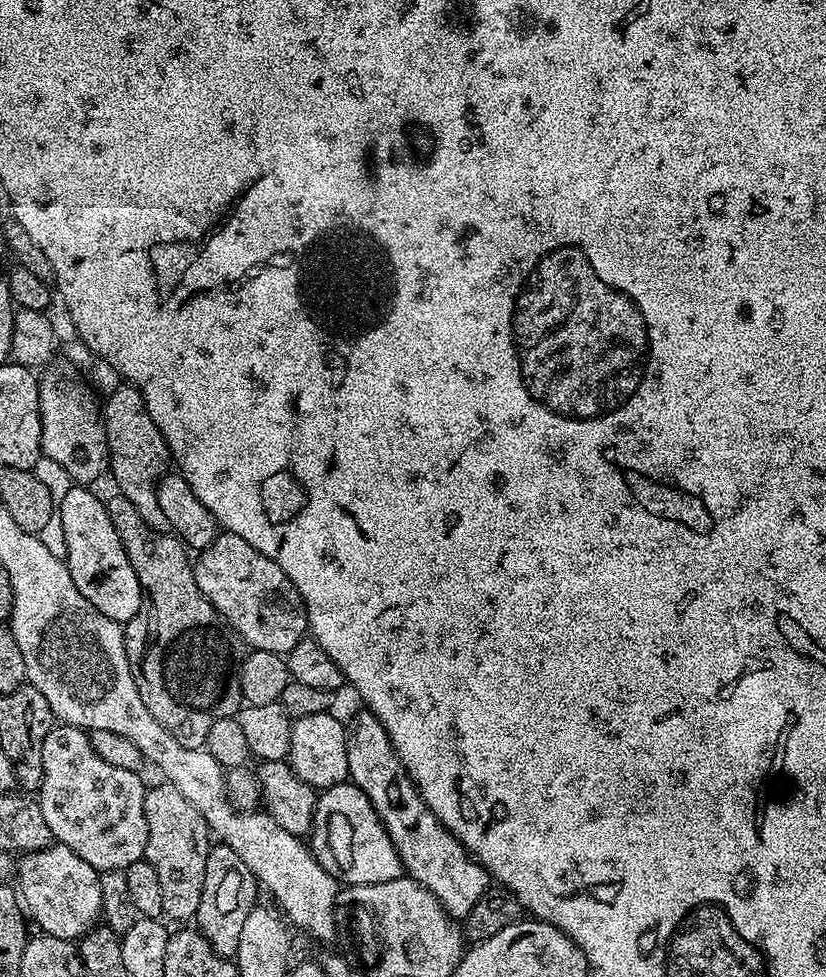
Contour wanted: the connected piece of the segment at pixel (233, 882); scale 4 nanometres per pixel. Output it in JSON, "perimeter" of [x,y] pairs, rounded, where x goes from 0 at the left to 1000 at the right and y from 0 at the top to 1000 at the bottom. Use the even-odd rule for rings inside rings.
{"perimeter":[[[262,862],[252,869],[249,895],[245,903],[245,919],[235,939],[236,949],[259,968],[265,979],[285,980],[288,960],[303,931],[312,924],[312,902],[303,895],[303,886],[278,870],[278,866]]]}

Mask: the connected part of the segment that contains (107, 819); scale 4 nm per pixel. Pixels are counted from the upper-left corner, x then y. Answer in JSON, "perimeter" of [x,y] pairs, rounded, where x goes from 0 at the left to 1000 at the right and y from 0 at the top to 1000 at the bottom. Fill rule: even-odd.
{"perimeter":[[[69,740],[51,759],[51,800],[46,808],[51,837],[56,837],[56,845],[61,845],[64,861],[90,870],[99,882],[109,882],[120,894],[144,893],[173,880],[179,851],[174,832],[177,801],[172,795],[169,790],[146,788],[127,780],[119,768],[114,768],[111,754],[103,746]]]}

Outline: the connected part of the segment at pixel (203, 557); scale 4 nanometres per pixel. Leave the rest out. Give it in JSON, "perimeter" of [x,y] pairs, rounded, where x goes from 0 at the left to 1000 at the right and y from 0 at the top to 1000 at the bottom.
{"perimeter":[[[268,544],[258,557],[238,569],[242,570],[236,570],[232,586],[235,596],[240,596],[240,604],[245,604],[254,620],[259,620],[263,628],[271,634],[272,640],[283,644],[301,664],[347,669],[356,665],[356,661],[361,661],[363,655],[369,654],[374,646],[373,629],[361,604],[354,599],[351,592],[346,592],[344,584],[331,573],[322,571],[322,567],[308,563],[308,559],[298,555],[298,551],[288,551],[288,547],[282,545]]]}

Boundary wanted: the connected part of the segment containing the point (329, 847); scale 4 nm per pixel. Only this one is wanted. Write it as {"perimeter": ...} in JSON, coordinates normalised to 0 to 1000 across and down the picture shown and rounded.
{"perimeter":[[[424,800],[406,802],[384,814],[381,856],[384,882],[413,906],[477,903],[489,893],[482,870],[477,870],[477,862],[472,862],[472,854],[467,854],[448,817]]]}

